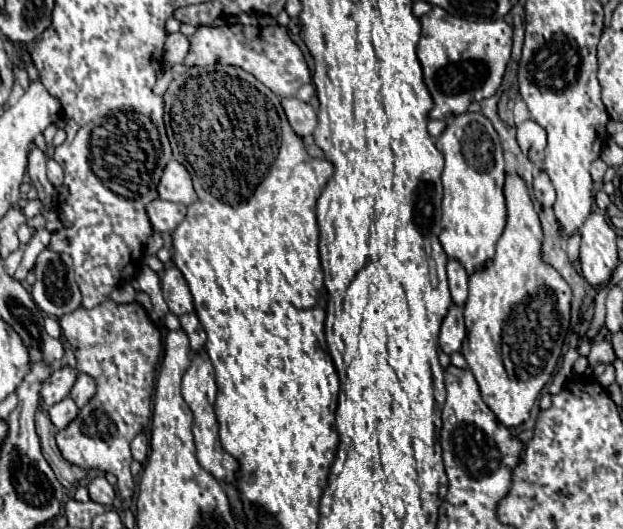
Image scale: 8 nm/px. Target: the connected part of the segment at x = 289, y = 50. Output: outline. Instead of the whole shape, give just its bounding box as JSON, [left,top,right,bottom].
[184,25,312,99]

